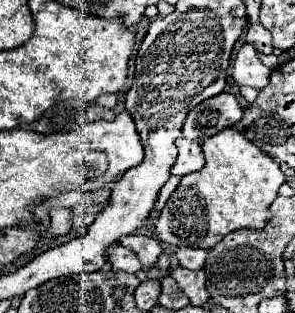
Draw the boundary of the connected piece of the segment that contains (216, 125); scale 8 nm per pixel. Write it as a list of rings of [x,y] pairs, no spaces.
[[[217,94],[201,104],[197,104],[183,124],[183,136],[189,140],[203,140],[215,136],[223,128],[237,124],[243,110],[233,94]]]

